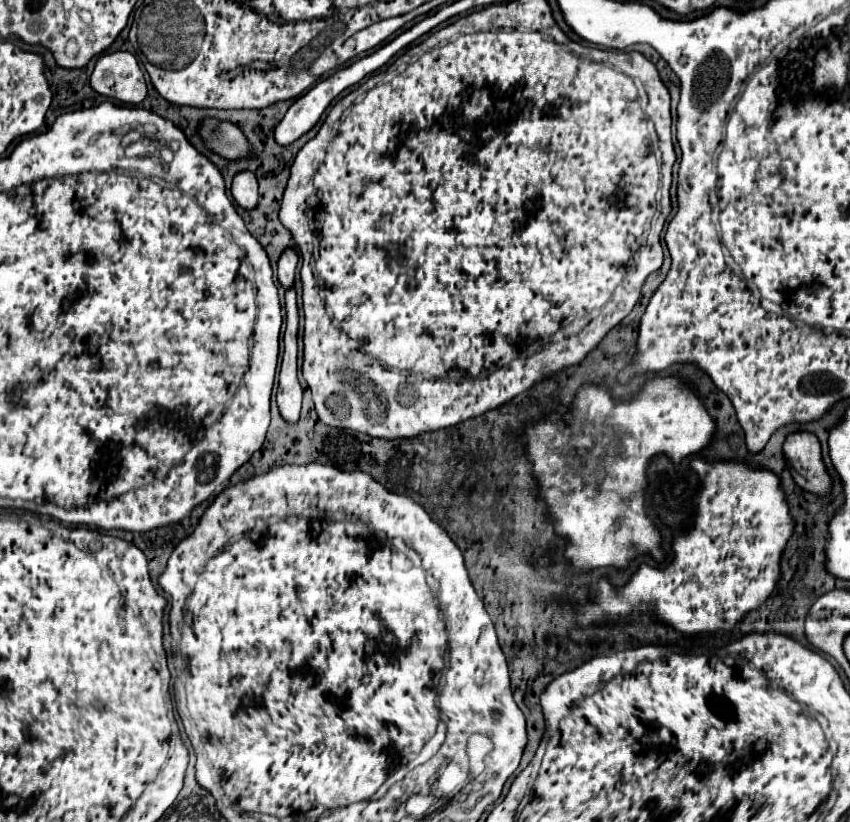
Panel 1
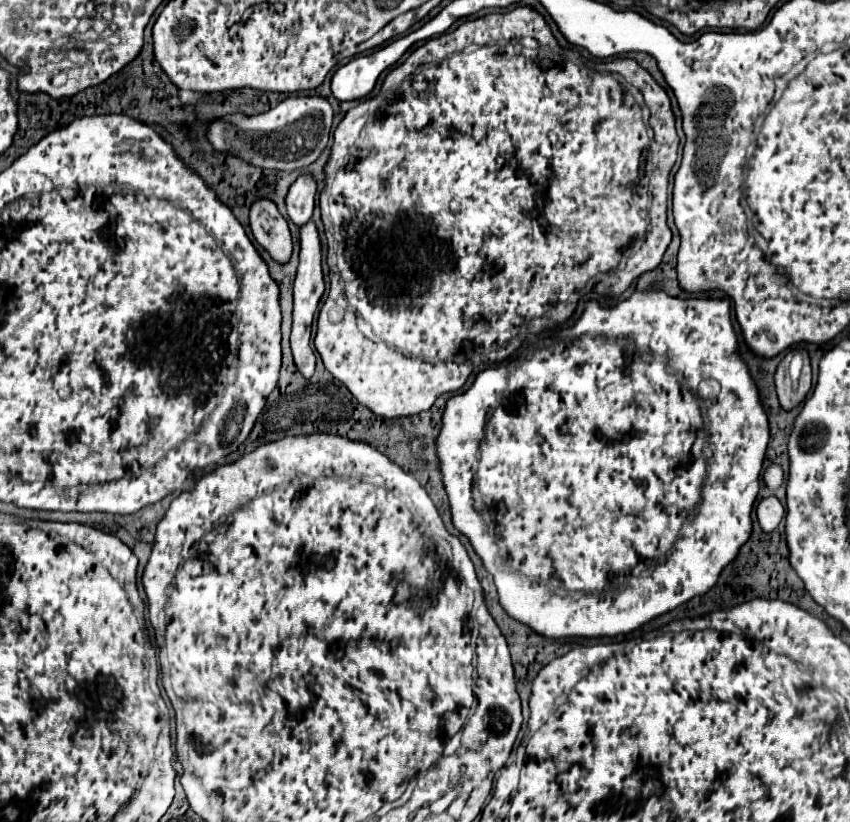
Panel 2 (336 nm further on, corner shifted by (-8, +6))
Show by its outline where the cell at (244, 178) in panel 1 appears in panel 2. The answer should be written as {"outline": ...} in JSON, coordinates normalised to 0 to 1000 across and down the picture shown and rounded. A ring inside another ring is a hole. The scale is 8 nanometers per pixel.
{"outline":[[[307,241],[295,248],[293,273],[300,292],[321,311],[321,316],[335,321],[342,311],[342,285],[338,268],[328,260],[326,251],[316,241]]]}

